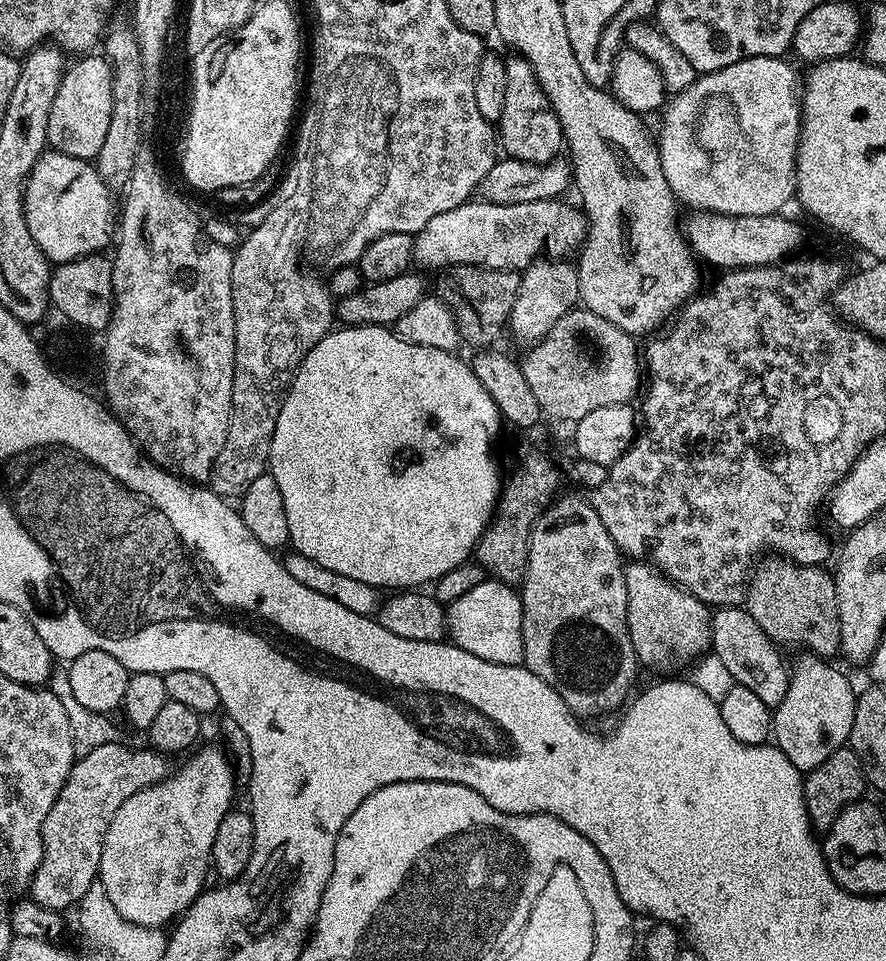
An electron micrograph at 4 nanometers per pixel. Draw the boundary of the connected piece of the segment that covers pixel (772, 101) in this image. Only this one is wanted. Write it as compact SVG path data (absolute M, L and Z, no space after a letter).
M779 56L746 58L742 62L734 62L734 66L726 66L717 72L697 75L692 85L671 97L663 113L664 129L661 130L660 136L658 135L658 147L662 174L666 174L666 182L670 182L670 190L681 205L689 204L689 209L702 212L745 216L746 214L777 214L787 206L788 199L790 201L793 199L796 191L796 148L799 146L802 125L802 80L801 77L796 77L795 70L786 61L787 59Z

